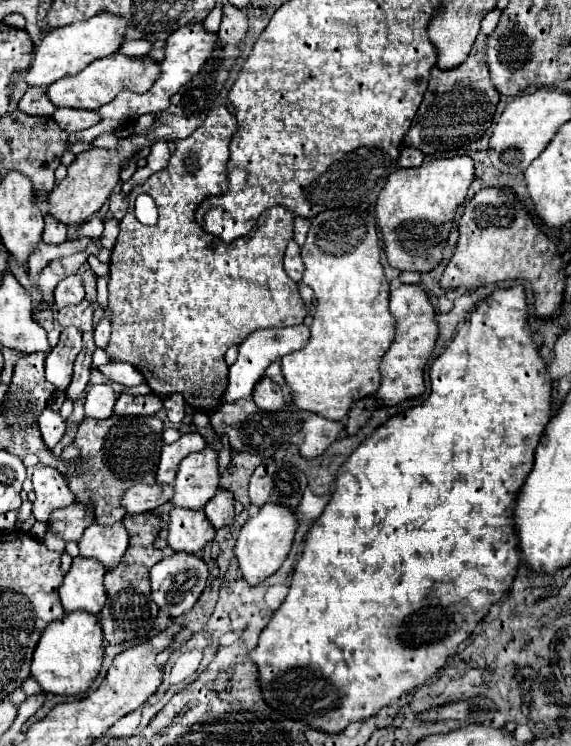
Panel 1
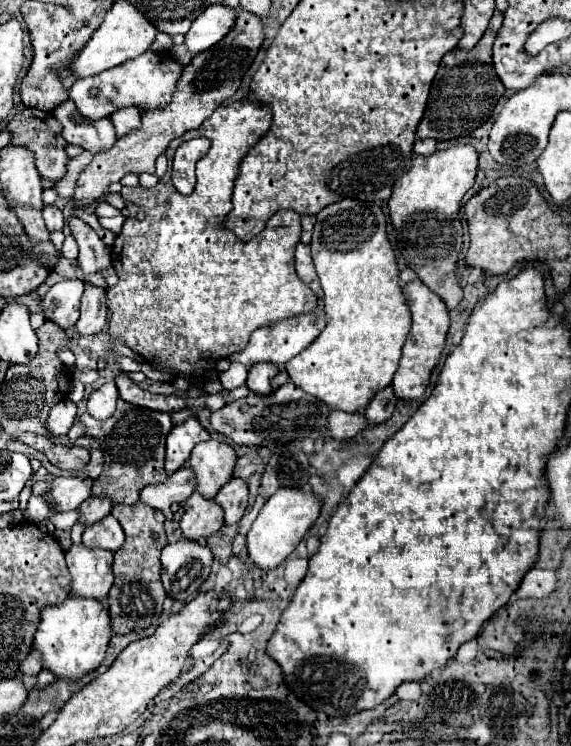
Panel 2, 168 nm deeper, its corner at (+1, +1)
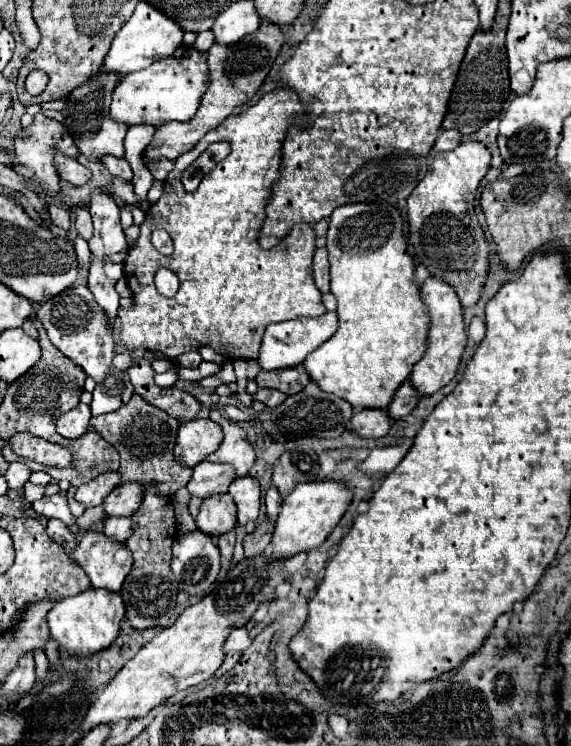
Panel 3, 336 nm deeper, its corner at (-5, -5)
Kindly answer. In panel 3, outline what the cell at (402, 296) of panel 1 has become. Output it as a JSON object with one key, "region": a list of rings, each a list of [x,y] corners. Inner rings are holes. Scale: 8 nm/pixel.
{"region":[[[429,276],[421,286],[421,302],[427,306],[431,318],[429,334],[427,334],[427,350],[423,358],[413,366],[413,372],[409,374],[409,382],[415,384],[415,390],[425,396],[425,394],[435,394],[439,388],[443,388],[453,380],[461,354],[467,344],[467,334],[465,334],[461,304],[457,300],[455,290],[447,282]]]}

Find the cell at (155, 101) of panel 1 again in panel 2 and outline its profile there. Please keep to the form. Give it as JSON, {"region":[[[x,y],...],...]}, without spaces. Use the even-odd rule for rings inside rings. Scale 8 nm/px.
{"region":[[[223,4],[209,6],[201,16],[195,18],[191,30],[185,34],[185,46],[193,56],[201,50],[211,48],[229,34],[229,30],[235,26],[235,18],[235,8]]]}

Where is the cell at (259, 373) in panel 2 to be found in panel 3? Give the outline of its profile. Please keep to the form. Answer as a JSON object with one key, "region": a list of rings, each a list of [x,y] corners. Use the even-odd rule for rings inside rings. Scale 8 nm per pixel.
{"region":[[[299,364],[295,368],[285,368],[285,370],[271,370],[271,372],[259,372],[255,378],[259,388],[275,388],[285,394],[295,394],[303,390],[311,380],[305,368]]]}

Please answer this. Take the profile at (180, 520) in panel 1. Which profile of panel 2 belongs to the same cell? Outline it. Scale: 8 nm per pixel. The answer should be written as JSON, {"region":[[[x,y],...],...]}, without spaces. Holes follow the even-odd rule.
{"region":[[[193,492],[185,502],[185,514],[181,518],[183,536],[189,540],[205,540],[215,534],[223,522],[223,508],[199,492]]]}

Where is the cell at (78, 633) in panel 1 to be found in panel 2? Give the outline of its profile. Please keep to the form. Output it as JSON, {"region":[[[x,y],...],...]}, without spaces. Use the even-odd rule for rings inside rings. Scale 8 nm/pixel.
{"region":[[[69,596],[57,606],[41,610],[41,622],[35,632],[35,648],[43,656],[43,668],[51,670],[57,678],[81,678],[95,670],[111,638],[109,610],[101,600]]]}

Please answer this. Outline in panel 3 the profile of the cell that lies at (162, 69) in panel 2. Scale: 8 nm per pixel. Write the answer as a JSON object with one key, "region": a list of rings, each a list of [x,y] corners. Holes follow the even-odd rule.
{"region":[[[183,46],[167,58],[153,62],[149,68],[131,72],[119,78],[113,88],[113,102],[109,116],[123,124],[151,124],[161,126],[169,120],[191,120],[199,108],[199,100],[207,88],[207,54]]]}

